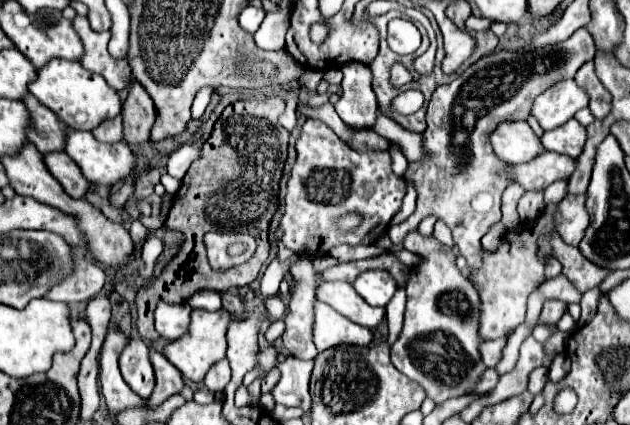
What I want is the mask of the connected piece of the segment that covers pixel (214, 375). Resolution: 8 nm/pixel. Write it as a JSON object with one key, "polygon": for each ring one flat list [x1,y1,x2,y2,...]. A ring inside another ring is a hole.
{"polygon":[[223,358,223,360,215,362,215,364,209,368,209,372,207,372,207,376,205,376,205,386,207,386,211,392,221,392,221,390,225,388,225,384,229,382,229,378,231,378,229,362,227,362,227,358]]}

